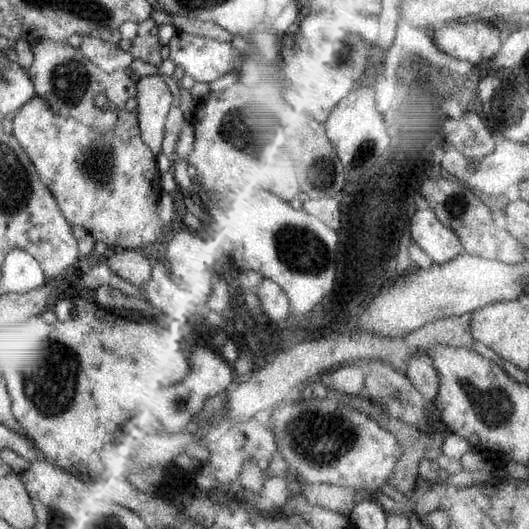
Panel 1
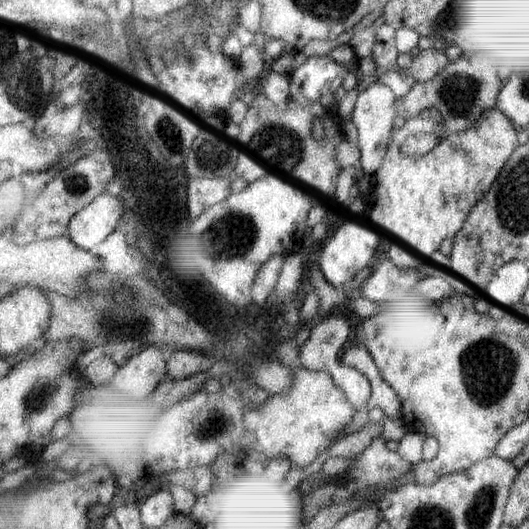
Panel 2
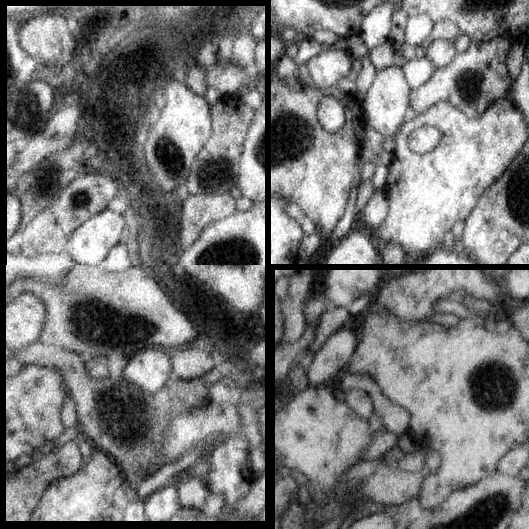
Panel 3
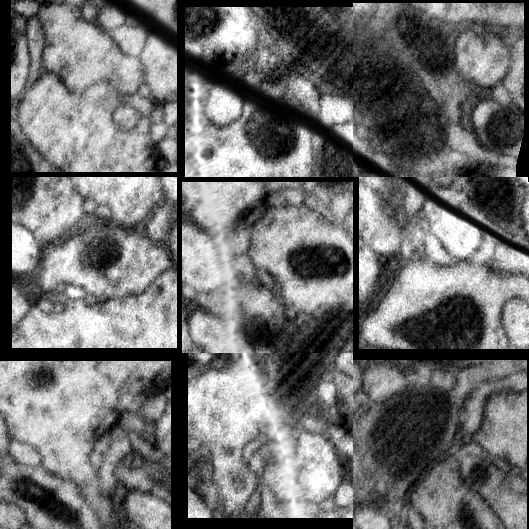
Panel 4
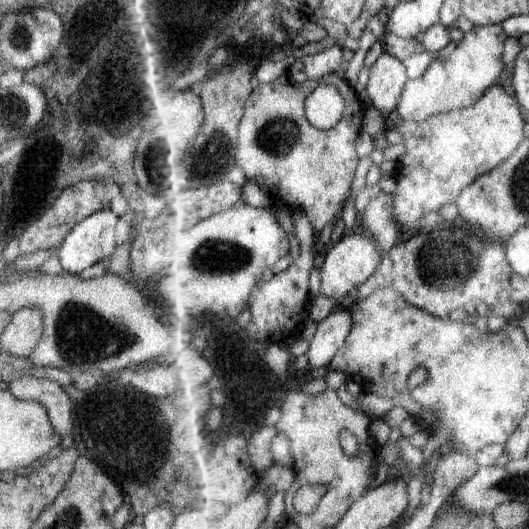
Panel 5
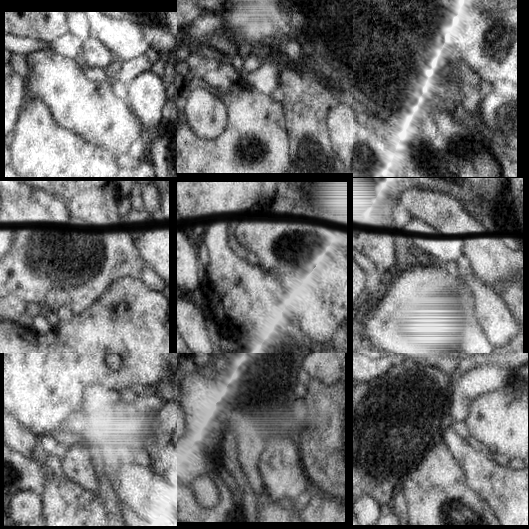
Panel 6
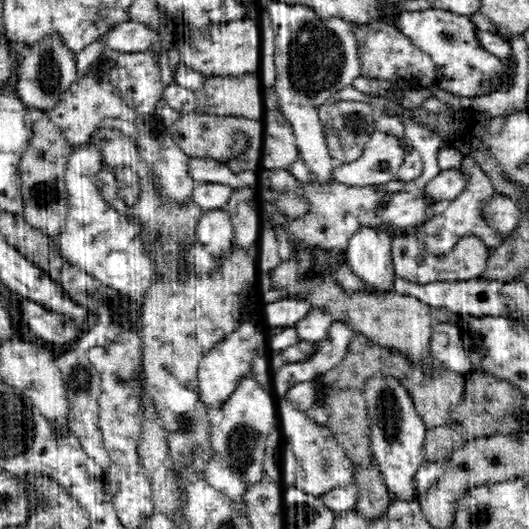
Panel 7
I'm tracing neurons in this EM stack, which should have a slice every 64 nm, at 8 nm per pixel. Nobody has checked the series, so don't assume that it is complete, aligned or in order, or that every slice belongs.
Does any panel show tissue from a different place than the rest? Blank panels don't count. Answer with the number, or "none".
7

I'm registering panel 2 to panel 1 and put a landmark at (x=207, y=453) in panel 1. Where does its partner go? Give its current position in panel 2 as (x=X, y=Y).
(x=322, y=437)

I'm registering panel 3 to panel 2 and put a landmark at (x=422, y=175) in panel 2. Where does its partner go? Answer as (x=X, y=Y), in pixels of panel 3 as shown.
(x=434, y=163)

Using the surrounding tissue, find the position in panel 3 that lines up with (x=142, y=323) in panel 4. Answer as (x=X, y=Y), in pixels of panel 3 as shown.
(x=409, y=347)

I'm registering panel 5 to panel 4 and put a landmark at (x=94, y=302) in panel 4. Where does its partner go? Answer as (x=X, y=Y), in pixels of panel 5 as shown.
(x=446, y=315)

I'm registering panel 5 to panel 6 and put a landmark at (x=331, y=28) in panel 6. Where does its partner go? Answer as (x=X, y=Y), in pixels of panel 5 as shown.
(x=198, y=19)

